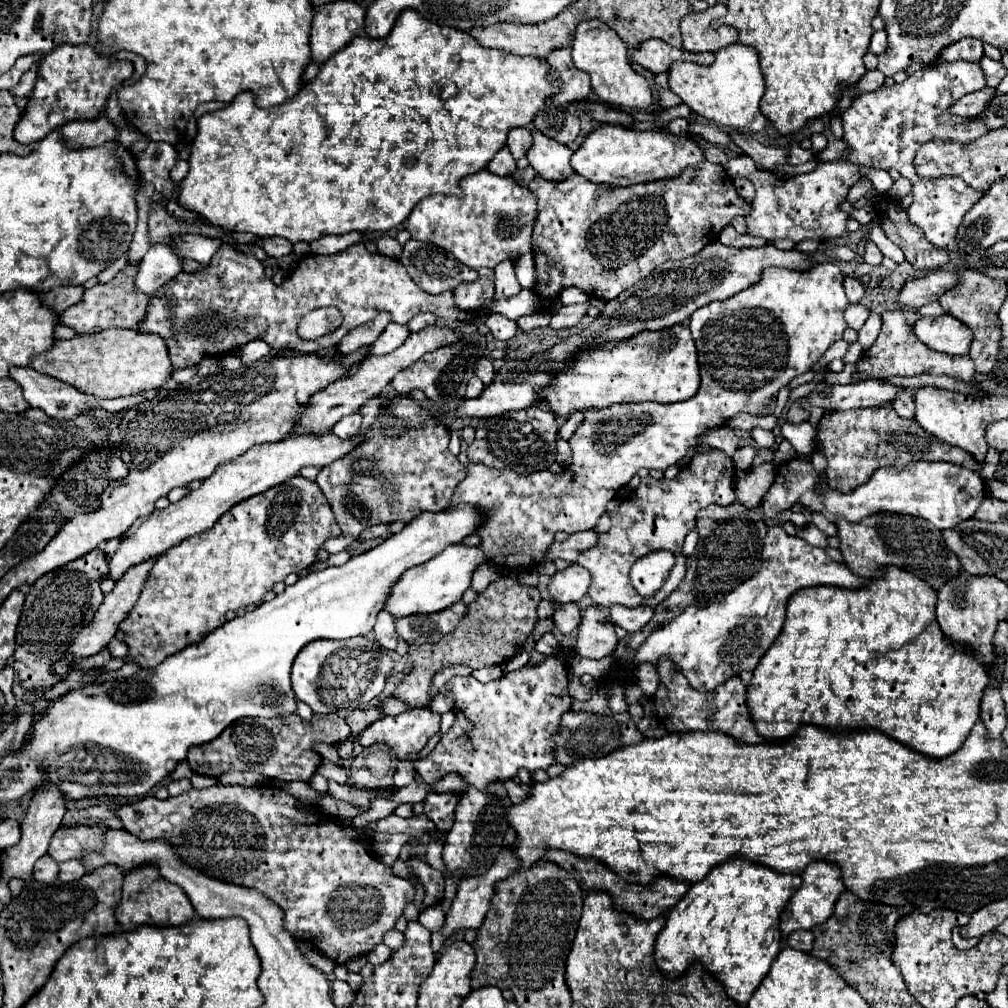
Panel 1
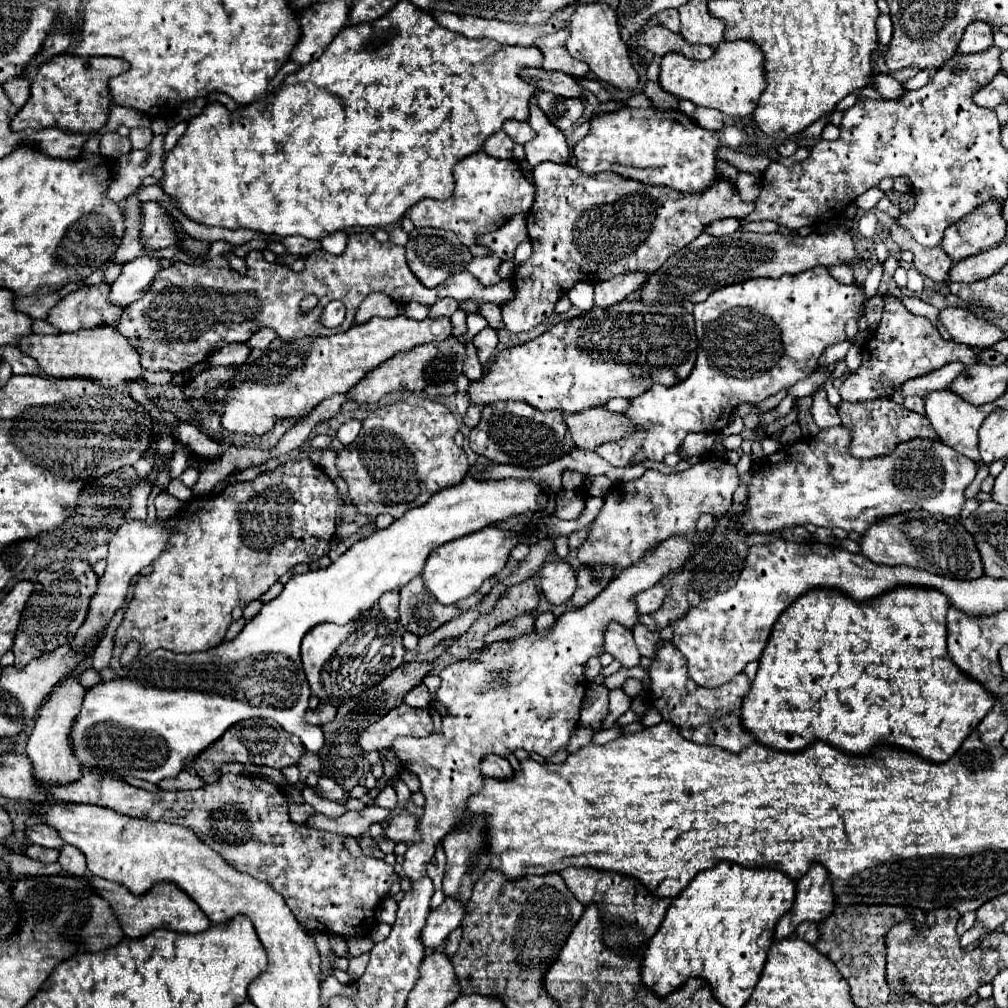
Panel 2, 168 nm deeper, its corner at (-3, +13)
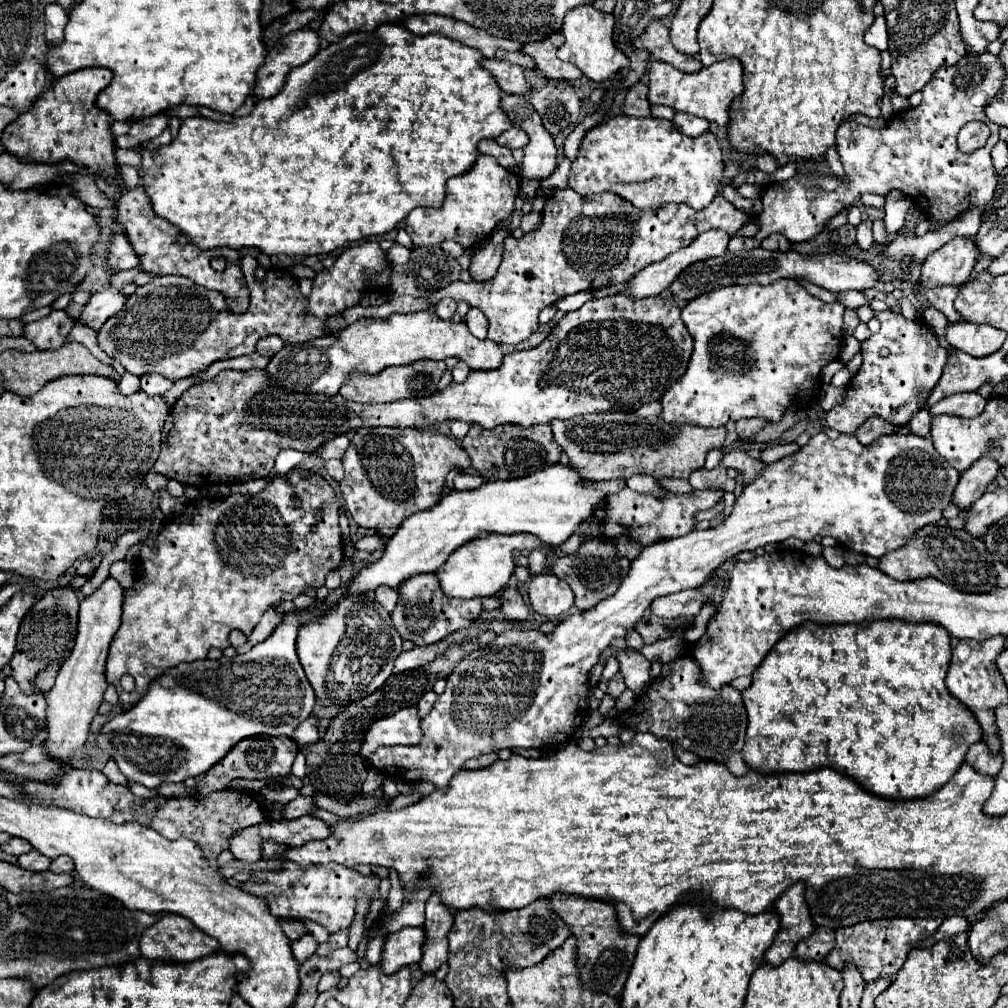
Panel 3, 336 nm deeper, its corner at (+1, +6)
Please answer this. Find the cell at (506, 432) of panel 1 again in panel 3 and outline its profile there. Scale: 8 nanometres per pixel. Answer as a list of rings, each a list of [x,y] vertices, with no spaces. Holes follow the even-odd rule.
[[[549,424],[545,426],[497,426],[495,430],[483,430],[479,426],[473,426],[471,432],[461,440],[463,450],[469,454],[473,468],[485,476],[487,480],[513,480],[513,478],[523,478],[529,476],[537,470],[543,470],[549,464],[559,462],[561,456],[561,446],[553,440]]]

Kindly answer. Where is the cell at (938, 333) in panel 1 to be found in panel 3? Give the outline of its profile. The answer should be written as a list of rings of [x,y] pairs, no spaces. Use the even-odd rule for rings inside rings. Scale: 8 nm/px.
[[[961,320],[947,326],[945,338],[953,348],[963,350],[969,356],[981,358],[997,352],[1005,342],[1007,332],[1001,332],[999,328],[993,328],[989,324],[969,324]]]

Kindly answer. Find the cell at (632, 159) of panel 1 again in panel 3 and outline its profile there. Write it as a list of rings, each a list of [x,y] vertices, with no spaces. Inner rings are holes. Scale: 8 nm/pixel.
[[[621,114],[601,122],[597,128],[591,128],[585,134],[583,146],[571,166],[569,186],[581,196],[591,196],[599,192],[615,192],[617,196],[631,202],[633,206],[639,206],[641,210],[655,210],[667,202],[687,204],[695,210],[703,210],[717,196],[721,176],[723,176],[723,156],[711,132],[691,138],[675,130],[675,126],[669,120],[631,118]]]

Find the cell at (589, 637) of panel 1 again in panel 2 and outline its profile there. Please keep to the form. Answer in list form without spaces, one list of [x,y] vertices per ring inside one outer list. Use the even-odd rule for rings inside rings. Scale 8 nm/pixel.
[[[607,623],[605,627],[605,653],[611,653],[623,667],[637,667],[639,665],[639,651],[633,641],[633,633],[627,627],[617,623]]]

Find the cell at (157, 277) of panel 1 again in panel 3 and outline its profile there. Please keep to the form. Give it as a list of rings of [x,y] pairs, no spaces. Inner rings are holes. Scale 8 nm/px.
[[[105,286],[105,290],[93,294],[87,300],[87,304],[83,306],[81,318],[75,320],[75,324],[85,324],[93,330],[99,330],[107,318],[111,318],[125,306],[125,300],[127,300],[127,296],[121,294],[121,290]]]

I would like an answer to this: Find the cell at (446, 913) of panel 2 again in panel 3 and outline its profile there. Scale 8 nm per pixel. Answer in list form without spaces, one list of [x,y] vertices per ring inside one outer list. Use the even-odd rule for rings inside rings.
[[[403,928],[395,934],[389,934],[383,942],[383,952],[381,952],[381,972],[383,974],[395,974],[401,970],[401,966],[417,964],[423,954],[423,940],[425,940],[425,930],[423,928]]]

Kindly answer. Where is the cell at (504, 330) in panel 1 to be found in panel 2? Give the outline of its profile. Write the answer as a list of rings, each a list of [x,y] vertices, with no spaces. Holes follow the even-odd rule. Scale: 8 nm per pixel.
[[[485,303],[479,307],[479,313],[489,321],[489,327],[503,329],[505,323],[501,323],[501,305],[497,303]]]

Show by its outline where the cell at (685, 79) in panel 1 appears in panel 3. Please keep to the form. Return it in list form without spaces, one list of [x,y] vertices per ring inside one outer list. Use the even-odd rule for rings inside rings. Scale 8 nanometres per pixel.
[[[737,58],[721,60],[709,68],[701,68],[695,74],[687,74],[677,70],[667,62],[651,62],[649,68],[649,94],[647,100],[651,104],[665,104],[679,112],[689,112],[693,116],[701,116],[719,126],[729,124],[729,106],[735,98],[743,94],[743,66]]]

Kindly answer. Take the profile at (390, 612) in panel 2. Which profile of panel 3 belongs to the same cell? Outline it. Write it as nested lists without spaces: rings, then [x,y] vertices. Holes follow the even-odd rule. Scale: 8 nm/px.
[[[379,586],[379,590],[375,592],[375,600],[381,604],[381,606],[385,606],[385,610],[393,610],[395,608],[395,604],[397,604],[397,590],[389,590],[387,586]]]

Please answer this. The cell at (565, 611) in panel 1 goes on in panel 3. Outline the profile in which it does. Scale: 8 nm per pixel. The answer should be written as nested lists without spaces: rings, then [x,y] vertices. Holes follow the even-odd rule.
[[[593,538],[593,540],[585,540],[577,548],[577,552],[561,554],[561,556],[553,558],[549,568],[551,568],[551,574],[555,574],[557,578],[561,578],[563,582],[567,582],[571,586],[571,590],[575,594],[575,606],[579,610],[591,610],[603,598],[609,598],[611,594],[617,592],[621,580],[629,572],[629,566],[631,566],[631,562],[617,554],[617,548],[613,548],[613,542],[609,542],[605,538]]]

